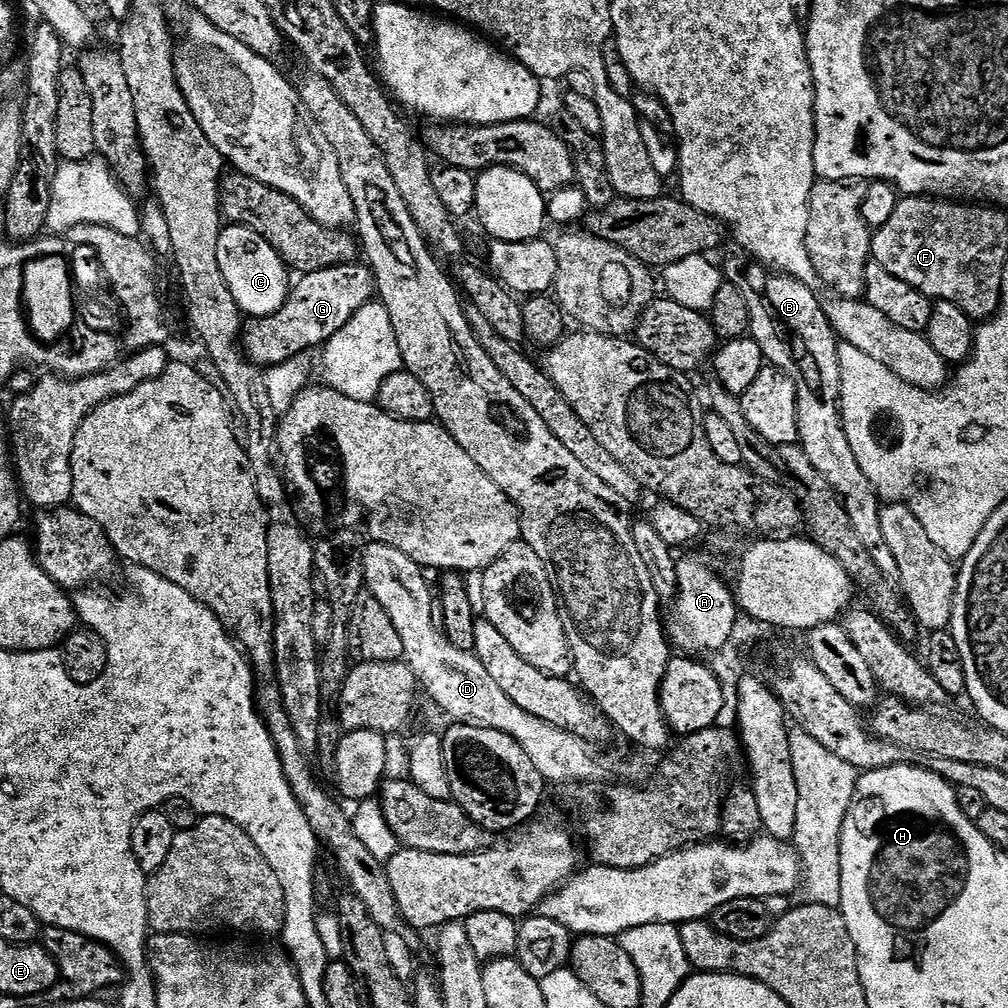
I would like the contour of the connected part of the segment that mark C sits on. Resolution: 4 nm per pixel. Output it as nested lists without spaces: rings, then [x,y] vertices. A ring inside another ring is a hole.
[[[239,226],[225,227],[218,238],[218,266],[222,266],[222,278],[226,278],[226,286],[230,286],[230,294],[234,294],[241,313],[252,318],[269,316],[287,302],[290,291],[289,269],[274,250],[274,246],[270,246],[270,242],[266,242],[266,238],[262,238],[254,230]]]

